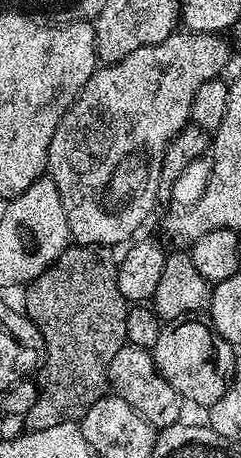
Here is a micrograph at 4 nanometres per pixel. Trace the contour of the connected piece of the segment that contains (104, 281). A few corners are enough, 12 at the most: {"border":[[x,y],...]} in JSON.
{"border":[[106,246],[25,285],[46,343],[27,429],[107,395],[128,301]]}

